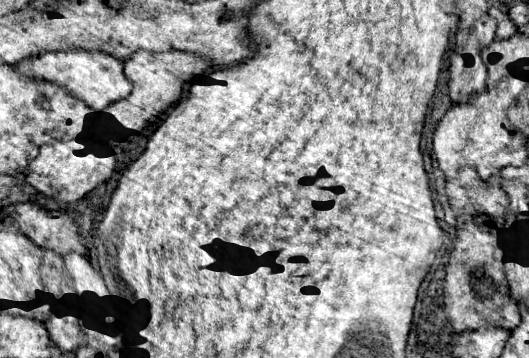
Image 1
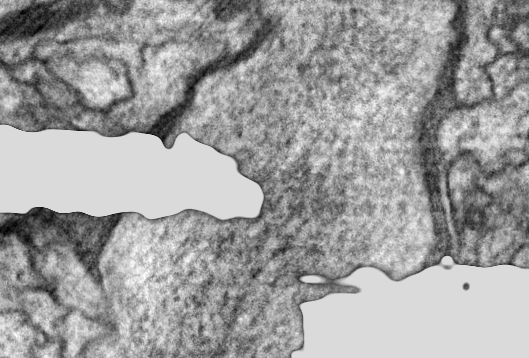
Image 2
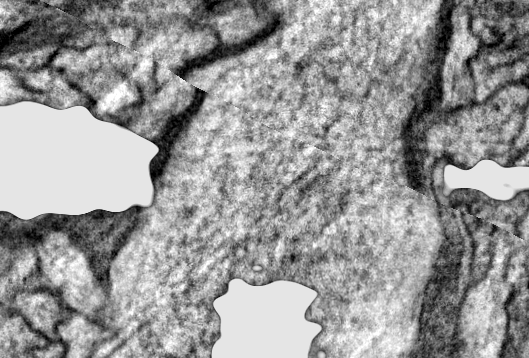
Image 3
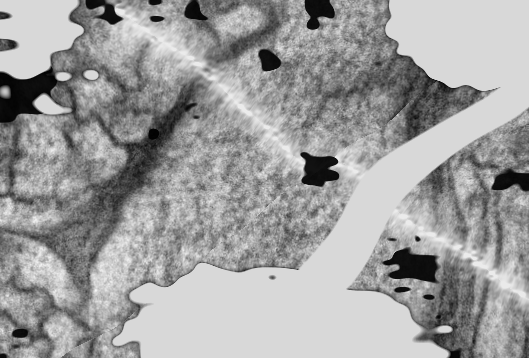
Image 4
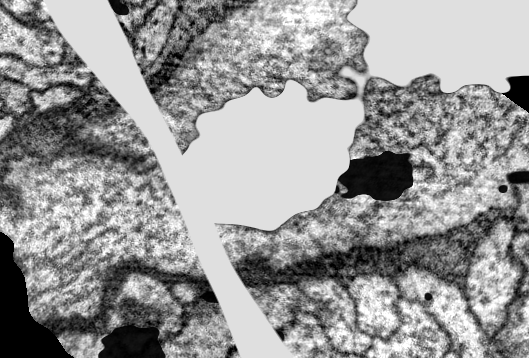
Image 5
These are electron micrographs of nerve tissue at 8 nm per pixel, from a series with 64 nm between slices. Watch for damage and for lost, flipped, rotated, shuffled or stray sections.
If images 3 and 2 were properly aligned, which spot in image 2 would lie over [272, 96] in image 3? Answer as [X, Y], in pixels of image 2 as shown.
[279, 100]

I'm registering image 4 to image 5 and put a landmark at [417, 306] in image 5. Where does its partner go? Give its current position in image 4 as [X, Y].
[66, 191]

